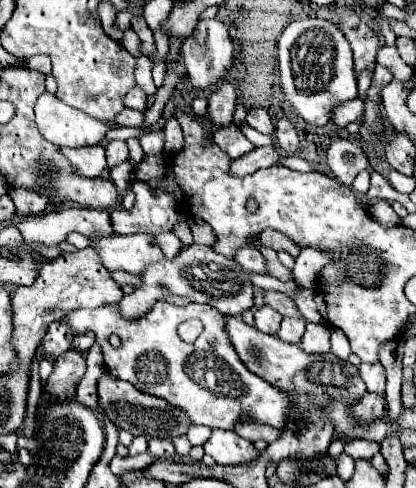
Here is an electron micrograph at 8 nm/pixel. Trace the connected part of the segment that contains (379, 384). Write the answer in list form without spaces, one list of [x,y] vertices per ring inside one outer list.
[[[362,363],[358,369],[360,369],[360,377],[362,377],[362,381],[366,383],[368,391],[372,391],[372,393],[378,393],[378,395],[384,395],[386,375],[384,375],[384,369],[382,369],[382,365],[380,365],[380,363],[376,363],[376,365]]]

